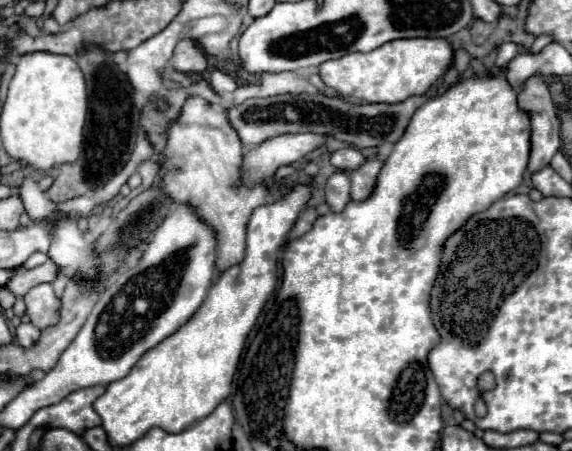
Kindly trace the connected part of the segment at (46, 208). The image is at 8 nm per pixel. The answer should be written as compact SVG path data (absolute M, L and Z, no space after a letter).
M25 178L25 182L19 186L19 196L25 204L25 210L31 220L41 220L49 216L55 210L55 202L49 202L47 194L37 188L37 182L31 178Z

